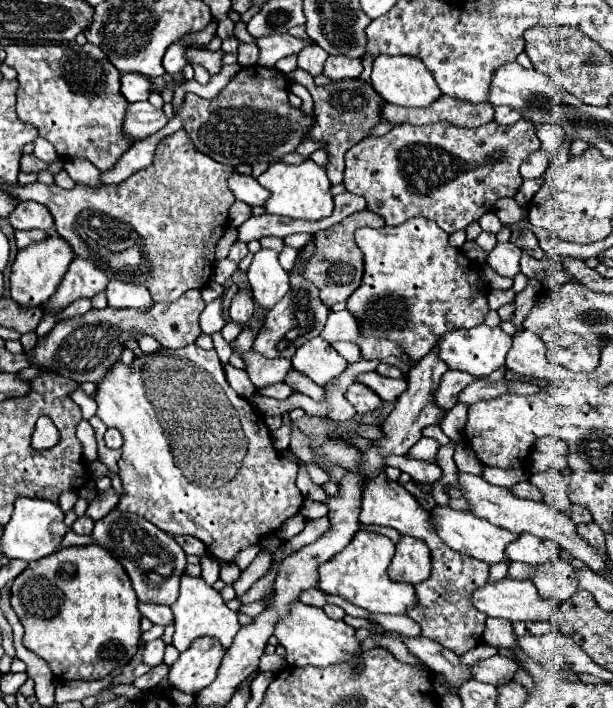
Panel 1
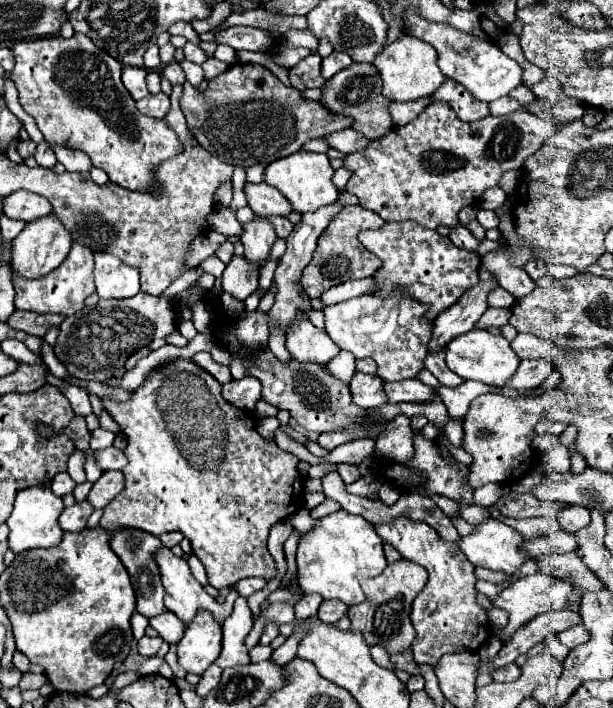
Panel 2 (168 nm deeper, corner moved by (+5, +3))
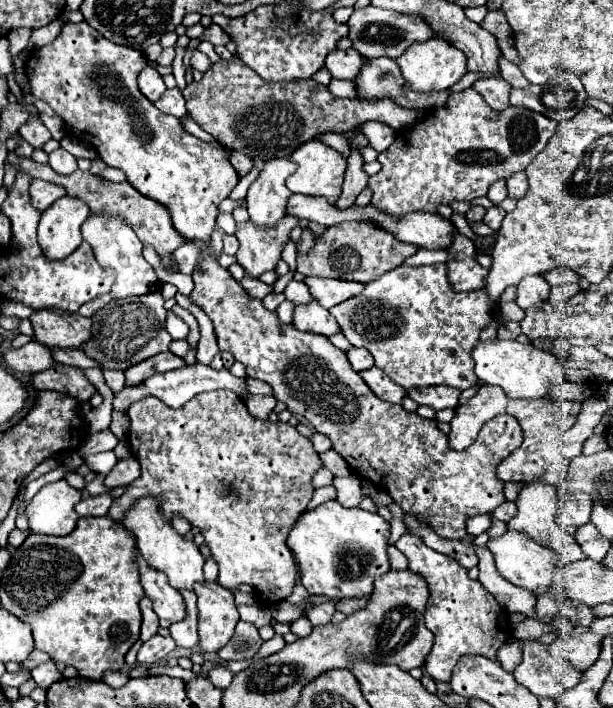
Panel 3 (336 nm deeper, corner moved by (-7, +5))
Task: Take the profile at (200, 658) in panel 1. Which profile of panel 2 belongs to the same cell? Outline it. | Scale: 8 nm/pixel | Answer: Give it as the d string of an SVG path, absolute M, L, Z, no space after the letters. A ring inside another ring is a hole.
M200 610L178 644L178 664L186 672L202 674L218 658L220 644L222 624L216 622L216 618L212 618L206 610Z

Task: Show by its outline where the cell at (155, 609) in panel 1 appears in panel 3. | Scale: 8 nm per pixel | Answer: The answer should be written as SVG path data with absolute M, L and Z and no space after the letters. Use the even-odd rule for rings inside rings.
M184 592L184 602L186 602L186 618L172 624L170 636L174 638L176 646L182 648L194 648L198 642L198 632L196 632L196 620L198 620L198 608L196 608L196 594L194 592Z

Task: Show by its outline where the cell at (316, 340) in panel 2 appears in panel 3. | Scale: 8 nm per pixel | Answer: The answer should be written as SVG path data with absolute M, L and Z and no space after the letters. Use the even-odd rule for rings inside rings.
M318 302L296 306L296 310L294 310L294 326L298 330L302 330L302 332L322 334L326 338L340 332L336 320L332 320L330 312L326 308L322 308Z

